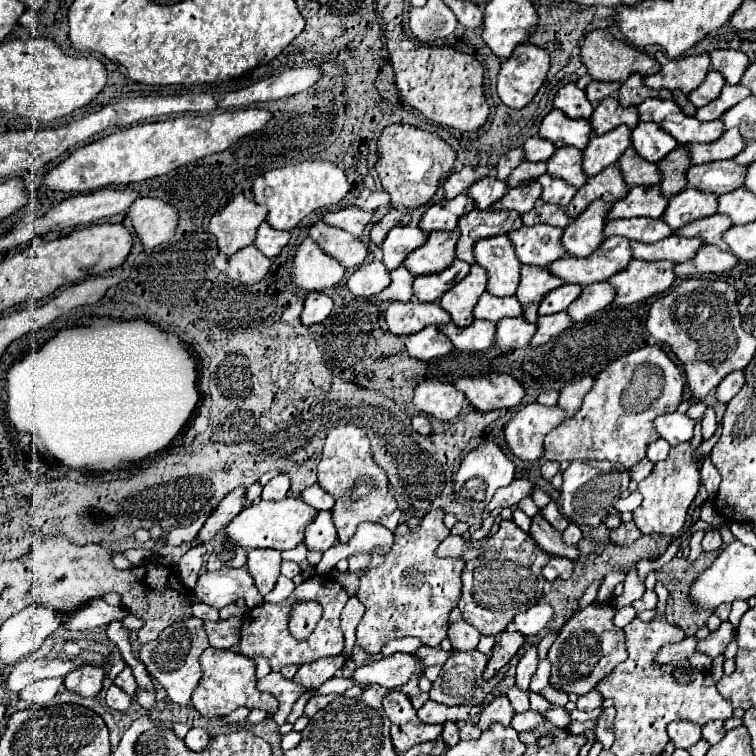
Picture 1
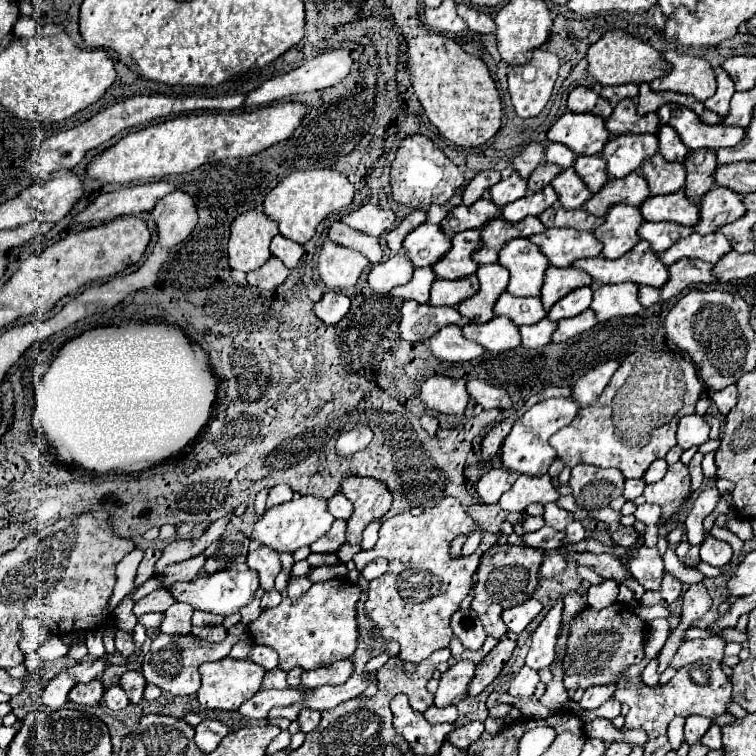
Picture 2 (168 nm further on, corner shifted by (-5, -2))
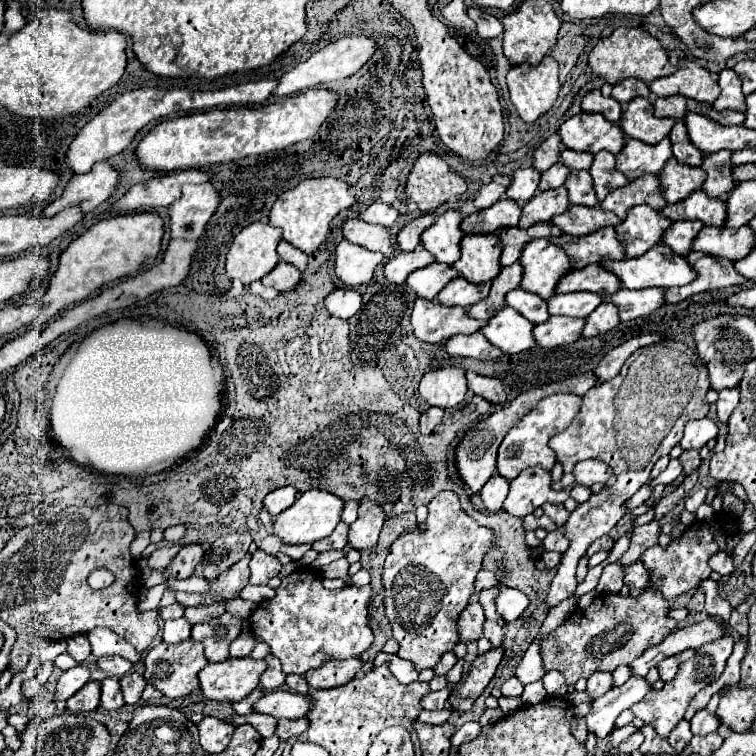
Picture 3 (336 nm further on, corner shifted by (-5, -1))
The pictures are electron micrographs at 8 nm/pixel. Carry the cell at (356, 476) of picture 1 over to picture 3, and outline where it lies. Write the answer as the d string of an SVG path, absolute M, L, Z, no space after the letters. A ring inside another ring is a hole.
M362 498L360 508L358 508L358 520L352 522L348 530L348 544L356 550L376 546L384 518L386 514L378 502L370 498Z

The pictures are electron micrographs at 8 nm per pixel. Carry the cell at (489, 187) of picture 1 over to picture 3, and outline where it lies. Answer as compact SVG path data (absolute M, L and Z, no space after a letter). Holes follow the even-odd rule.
M520 168L512 174L512 184L508 186L506 196L518 204L524 204L536 194L538 180L540 172L536 172L534 168Z

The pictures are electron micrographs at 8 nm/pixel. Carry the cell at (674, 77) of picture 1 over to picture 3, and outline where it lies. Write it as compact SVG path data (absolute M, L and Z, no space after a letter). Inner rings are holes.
M670 52L670 62L680 64L680 68L674 74L656 78L650 84L654 96L682 94L686 98L694 98L698 102L708 102L708 104L712 104L718 98L720 94L718 82L712 78L712 74L706 68L698 66L690 56L682 52Z

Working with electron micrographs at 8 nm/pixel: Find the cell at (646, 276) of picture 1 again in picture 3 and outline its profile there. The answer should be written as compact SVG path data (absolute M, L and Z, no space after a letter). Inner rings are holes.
M690 252L686 256L688 264L692 266L692 270L696 272L696 278L692 280L692 284L680 286L680 288L668 288L664 290L664 300L670 304L682 302L684 298L698 294L698 292L706 292L706 290L718 290L718 288L726 288L726 286L736 286L736 284L744 284L746 280L732 268L732 260L724 260L724 258L712 258L712 256L700 256L696 252Z

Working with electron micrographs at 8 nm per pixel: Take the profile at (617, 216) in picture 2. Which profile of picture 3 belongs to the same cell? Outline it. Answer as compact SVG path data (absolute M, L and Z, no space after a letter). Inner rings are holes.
M640 204L630 208L628 216L620 224L616 224L614 230L626 256L634 258L634 256L642 256L648 248L652 248L652 244L660 242L662 232L670 224L672 222L668 222L658 210Z

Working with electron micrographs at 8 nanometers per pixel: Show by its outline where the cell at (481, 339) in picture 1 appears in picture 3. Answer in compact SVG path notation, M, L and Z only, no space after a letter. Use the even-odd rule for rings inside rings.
M502 308L494 318L488 320L480 332L486 336L486 340L500 348L506 354L518 354L522 350L528 350L536 346L532 338L532 322L528 322L520 312L514 308Z

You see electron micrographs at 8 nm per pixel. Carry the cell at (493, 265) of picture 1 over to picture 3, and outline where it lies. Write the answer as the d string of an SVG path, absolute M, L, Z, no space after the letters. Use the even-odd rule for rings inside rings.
M548 238L532 240L522 248L520 264L524 268L520 288L548 300L554 294L558 278L568 272L570 260L562 248L550 244Z

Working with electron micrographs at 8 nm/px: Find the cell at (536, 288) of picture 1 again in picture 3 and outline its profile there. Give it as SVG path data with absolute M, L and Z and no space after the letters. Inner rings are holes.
M590 264L584 268L568 270L556 284L556 294L578 292L578 290L596 292L596 294L612 294L618 288L620 288L620 282L616 282L616 276L612 276L598 264Z

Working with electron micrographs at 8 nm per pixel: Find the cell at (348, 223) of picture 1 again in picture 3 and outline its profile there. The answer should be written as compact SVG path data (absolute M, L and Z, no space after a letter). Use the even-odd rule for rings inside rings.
M374 202L364 212L360 212L358 218L364 220L364 222L368 222L368 224L380 224L384 228L392 228L394 220L398 218L398 212L392 206L388 206L388 204Z

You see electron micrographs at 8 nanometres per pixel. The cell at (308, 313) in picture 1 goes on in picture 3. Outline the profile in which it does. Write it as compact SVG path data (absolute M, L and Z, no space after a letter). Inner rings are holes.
M336 288L324 300L326 310L338 318L354 316L360 310L360 304L362 304L360 294L356 290L350 290L350 288Z

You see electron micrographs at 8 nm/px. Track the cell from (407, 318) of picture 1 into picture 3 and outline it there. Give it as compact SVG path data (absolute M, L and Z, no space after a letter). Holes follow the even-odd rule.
M416 298L410 322L414 336L430 344L446 342L454 334L472 334L486 324L484 320L468 318L466 308L448 308L424 298Z

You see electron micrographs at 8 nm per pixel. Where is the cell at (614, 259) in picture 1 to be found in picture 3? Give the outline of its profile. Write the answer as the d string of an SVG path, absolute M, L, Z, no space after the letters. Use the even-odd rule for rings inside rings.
M664 242L652 246L646 254L636 258L624 258L616 262L600 264L604 270L612 272L622 288L670 288L684 286L696 278L684 256L674 254Z

